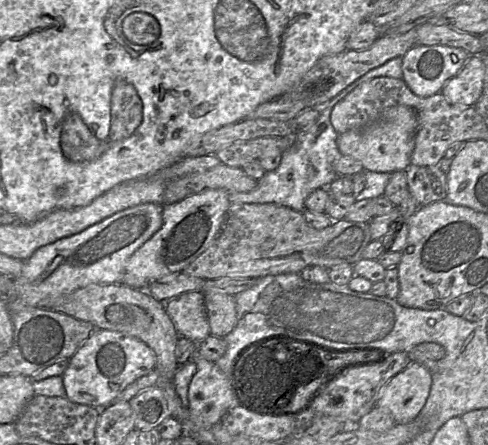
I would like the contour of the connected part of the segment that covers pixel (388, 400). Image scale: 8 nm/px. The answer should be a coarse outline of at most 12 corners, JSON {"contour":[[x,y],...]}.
{"contour":[[412,362],[384,387],[376,406],[397,424],[416,419],[432,373]]}

